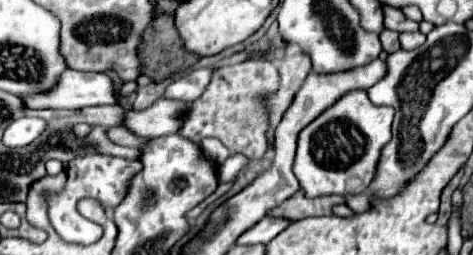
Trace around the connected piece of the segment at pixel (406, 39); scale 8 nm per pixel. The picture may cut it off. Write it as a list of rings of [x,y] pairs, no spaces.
[[[415,30],[415,32],[401,32],[399,40],[401,40],[401,48],[413,50],[413,48],[417,48],[417,46],[421,46],[425,42],[425,34],[421,34],[419,30]]]

